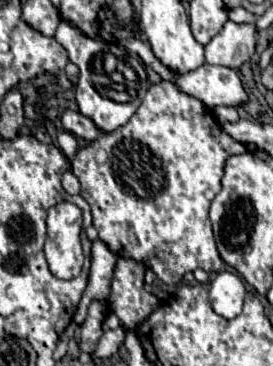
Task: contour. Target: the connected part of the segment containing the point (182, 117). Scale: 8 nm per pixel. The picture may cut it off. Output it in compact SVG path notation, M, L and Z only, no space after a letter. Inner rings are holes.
M161 80L147 90L143 104L131 120L117 132L97 138L95 146L107 152L109 162L105 166L97 166L97 172L87 172L89 164L77 164L73 158L71 170L81 182L81 196L91 206L93 226L99 232L99 240L103 240L113 254L145 264L165 284L181 284L183 274L195 272L197 268L203 268L209 274L217 274L225 268L225 262L215 248L209 204L221 188L225 160L247 152L247 148L217 126L211 108L193 96L179 92L175 84Z

